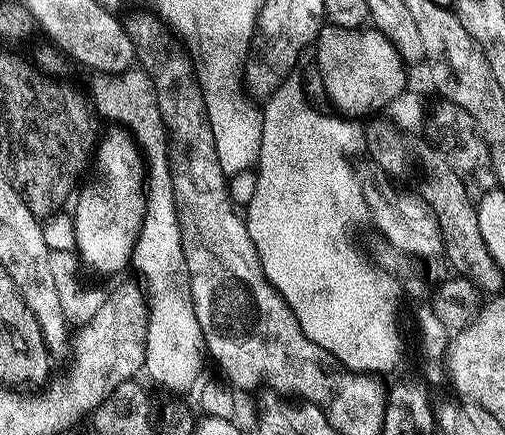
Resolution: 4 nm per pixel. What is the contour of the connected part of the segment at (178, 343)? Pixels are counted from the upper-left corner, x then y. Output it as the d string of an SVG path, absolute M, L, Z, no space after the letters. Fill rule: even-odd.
M144 71L132 73L128 74L130 77L126 85L124 76L97 73L93 81L93 101L97 104L96 116L118 121L121 124L118 126L124 127L133 138L143 158L145 214L131 258L132 268L137 268L138 275L145 280L143 290L149 311L143 373L157 385L181 391L191 388L193 384L196 386L202 380L201 368L205 365L205 359L207 361L205 337L195 315L189 272L185 266L169 133L156 103L153 78Z

